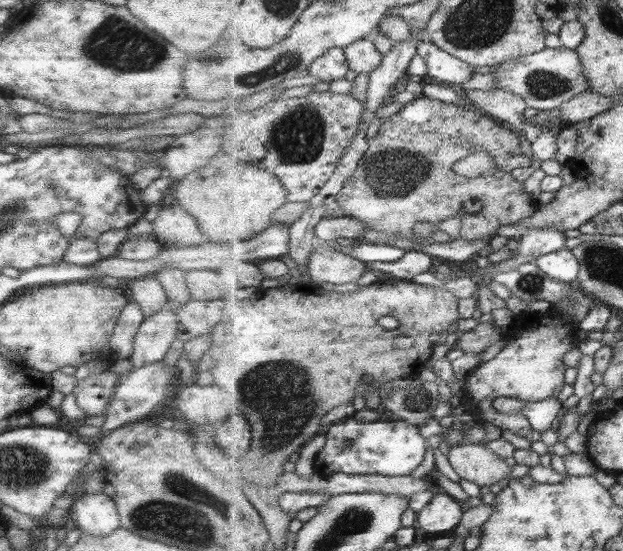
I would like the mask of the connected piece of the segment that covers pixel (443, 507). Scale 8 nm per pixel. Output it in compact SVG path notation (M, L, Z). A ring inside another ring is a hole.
M436 491L431 503L417 513L416 517L420 529L425 533L452 534L466 509L461 501Z

